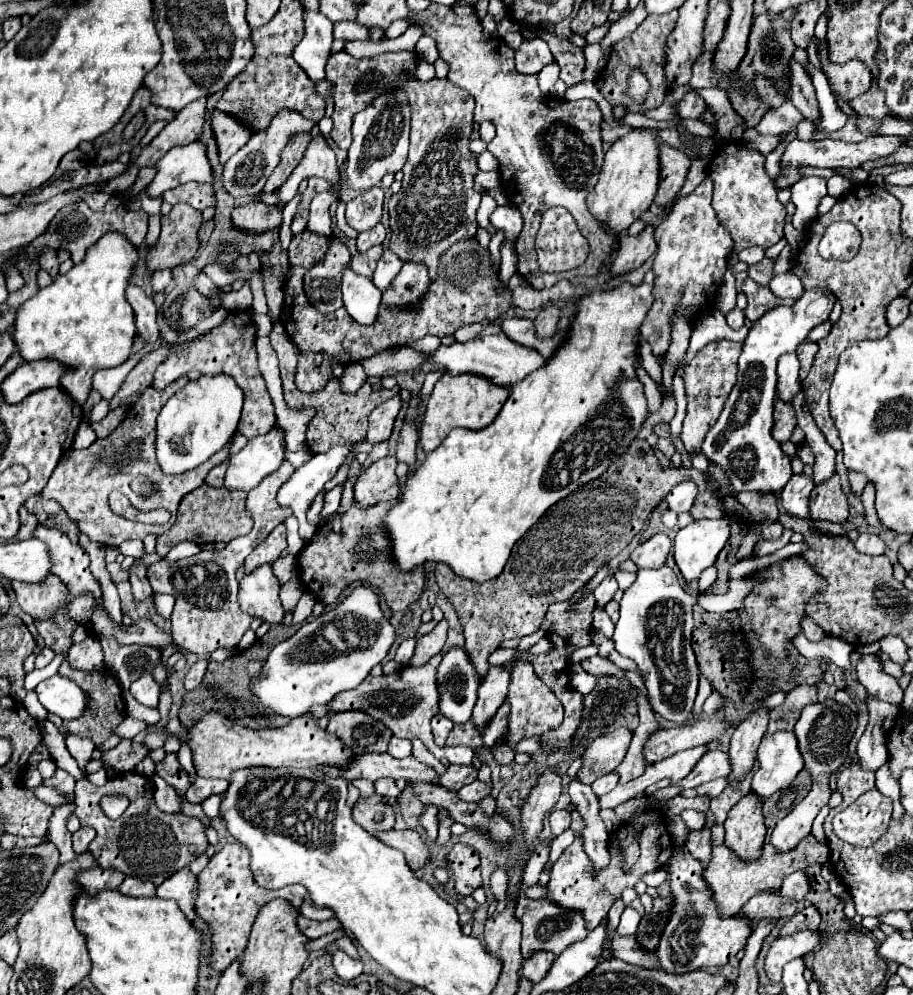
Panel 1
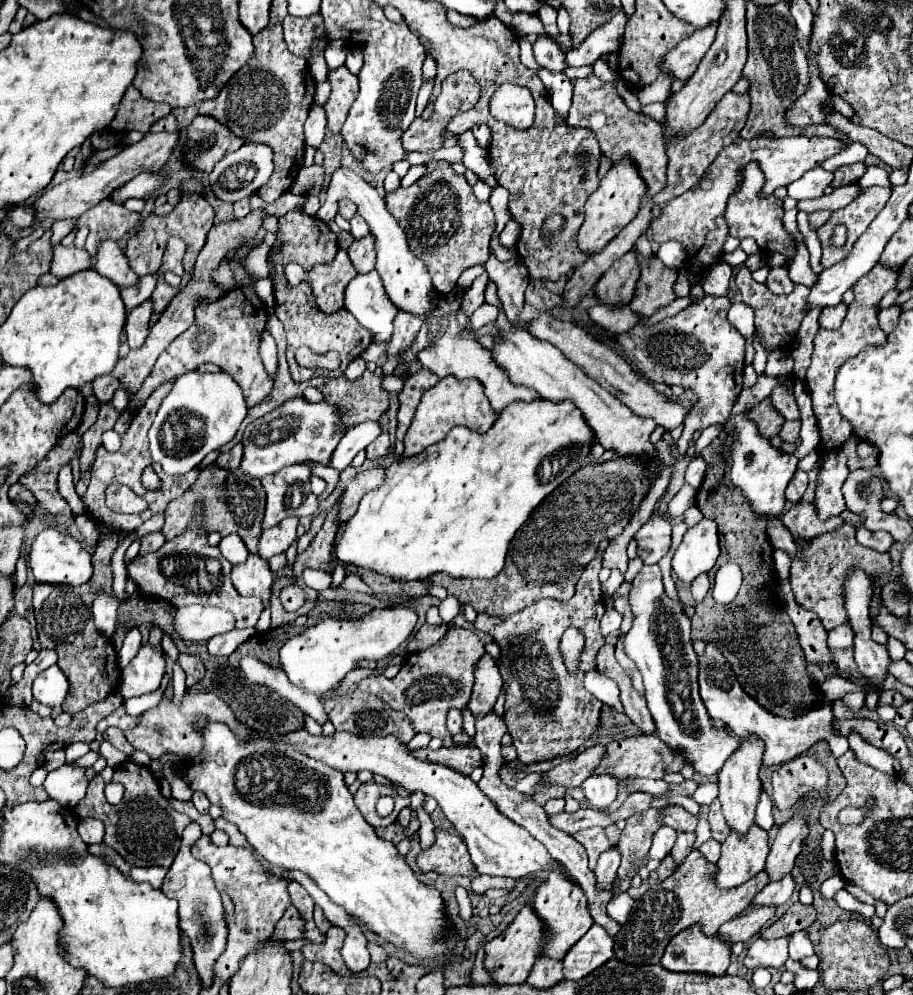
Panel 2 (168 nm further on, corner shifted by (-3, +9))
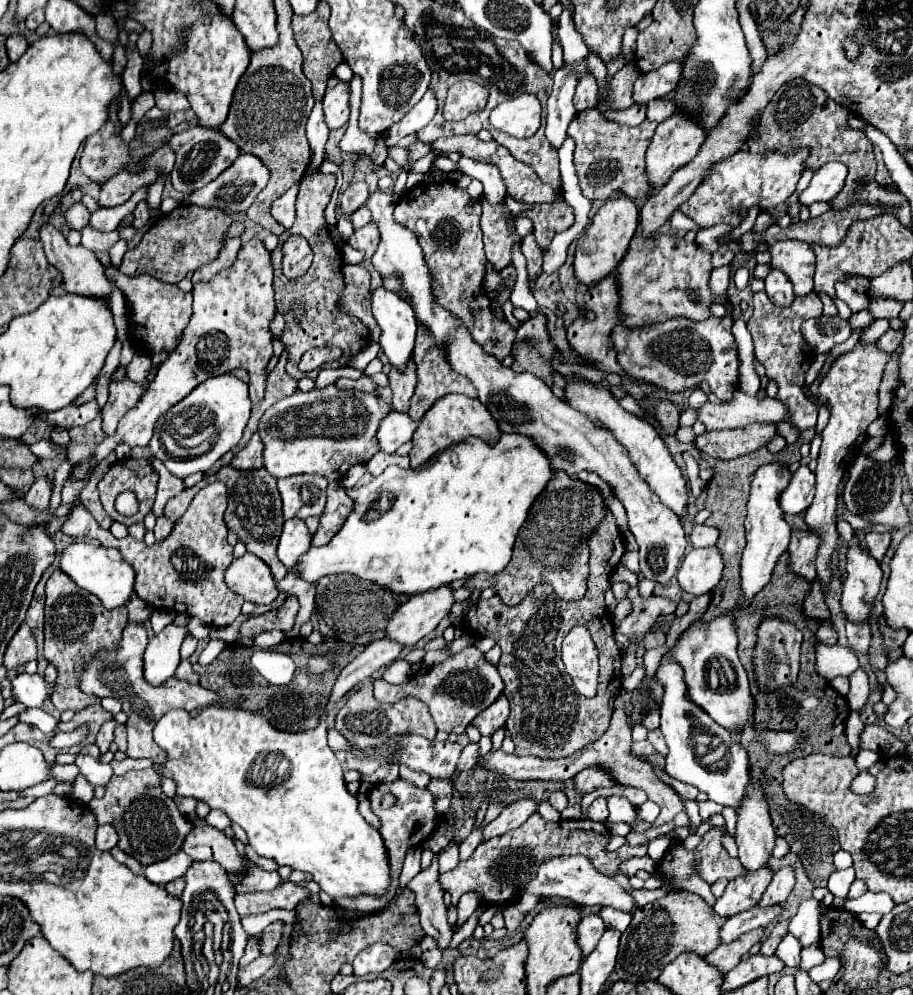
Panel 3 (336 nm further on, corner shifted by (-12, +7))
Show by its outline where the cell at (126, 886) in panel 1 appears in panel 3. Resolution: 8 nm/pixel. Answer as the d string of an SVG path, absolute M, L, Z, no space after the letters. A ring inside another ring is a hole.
M178 852L162 862L154 862L150 866L144 868L144 876L154 882L154 884L168 884L180 876L184 876L184 872L188 870L188 866L192 864L192 858L188 858L184 852Z

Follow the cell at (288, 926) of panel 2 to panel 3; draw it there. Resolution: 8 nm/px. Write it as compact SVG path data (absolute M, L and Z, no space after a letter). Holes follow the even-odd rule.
M274 922L270 924L262 934L260 934L260 940L262 940L262 954L272 954L276 952L280 940L282 940L282 928L284 922Z

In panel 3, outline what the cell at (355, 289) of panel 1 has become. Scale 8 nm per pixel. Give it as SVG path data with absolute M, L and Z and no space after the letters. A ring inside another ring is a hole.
M384 286L370 292L370 302L372 314L382 330L380 348L392 366L404 370L414 352L414 338L418 330L414 310L404 298Z

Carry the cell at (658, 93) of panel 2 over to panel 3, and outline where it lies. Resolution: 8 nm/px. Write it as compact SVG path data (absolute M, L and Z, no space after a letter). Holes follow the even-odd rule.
M656 98L656 100L650 100L650 102L648 102L648 120L662 122L662 120L668 118L672 112L674 112L674 104L672 104L672 100Z

